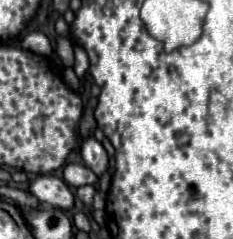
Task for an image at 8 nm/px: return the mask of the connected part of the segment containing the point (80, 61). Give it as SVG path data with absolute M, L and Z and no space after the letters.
M73 43L74 47L74 56L75 56L75 63L73 66L74 73L78 75L78 79L84 79L84 75L86 75L86 71L89 70L90 61L88 57L86 57L86 51L80 47L80 45L76 45Z

